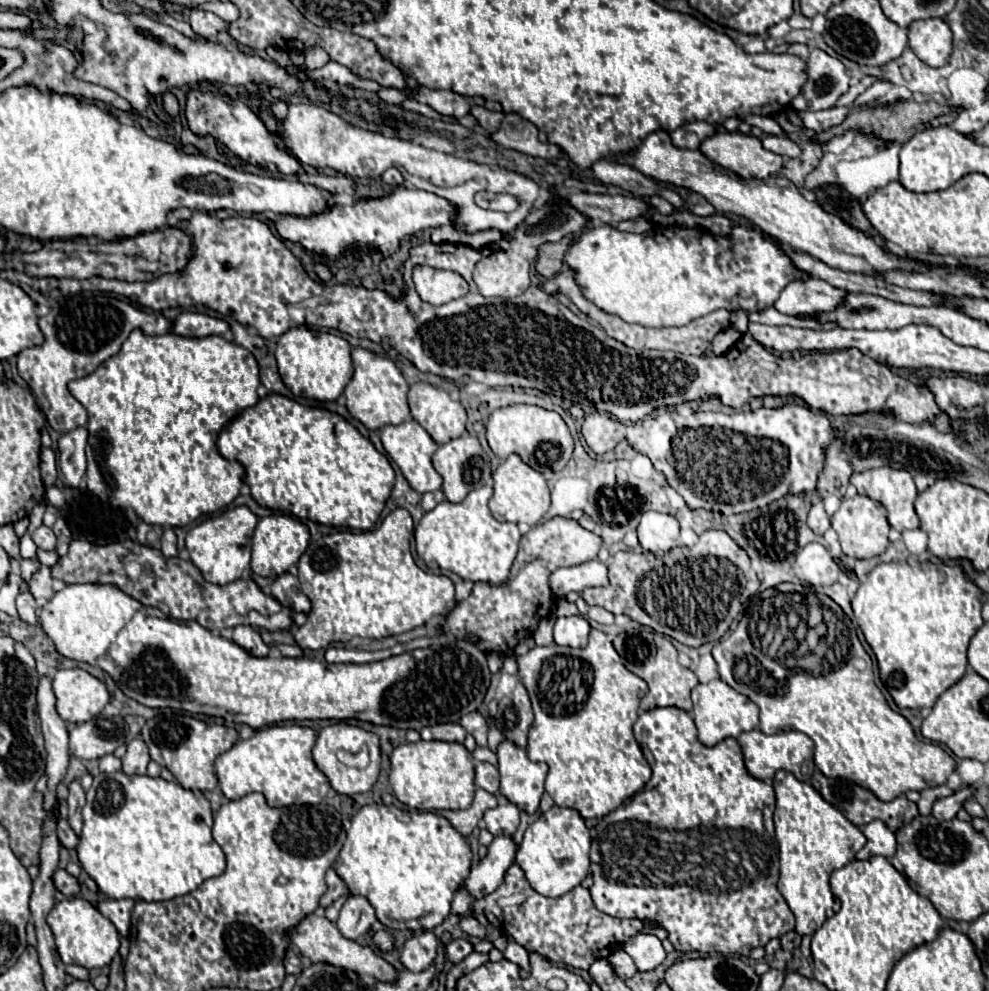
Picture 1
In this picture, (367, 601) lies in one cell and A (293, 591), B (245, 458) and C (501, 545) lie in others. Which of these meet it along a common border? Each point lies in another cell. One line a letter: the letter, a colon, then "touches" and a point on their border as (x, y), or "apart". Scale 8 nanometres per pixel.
A: touches (303, 592)
B: touches (361, 530)
C: touches (433, 571)

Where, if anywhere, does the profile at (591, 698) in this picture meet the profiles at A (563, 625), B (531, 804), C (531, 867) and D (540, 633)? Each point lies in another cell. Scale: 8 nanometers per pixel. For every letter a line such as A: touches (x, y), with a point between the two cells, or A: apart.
A: touches (578, 647)
B: touches (539, 761)
C: touches (573, 809)
D: touches (544, 645)

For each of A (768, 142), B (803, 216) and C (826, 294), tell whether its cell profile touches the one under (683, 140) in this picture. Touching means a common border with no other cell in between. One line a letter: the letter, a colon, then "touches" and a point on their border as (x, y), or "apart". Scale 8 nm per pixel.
A: apart
B: touches (679, 147)
C: apart

